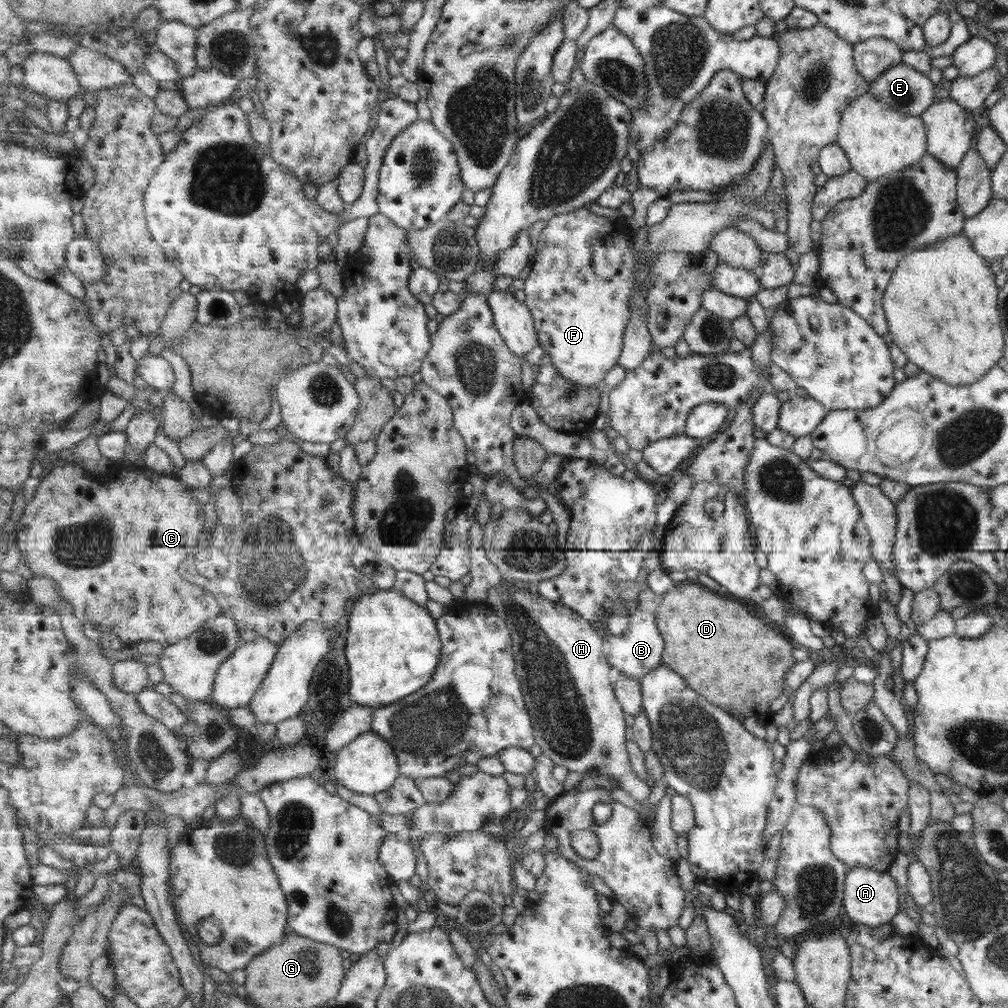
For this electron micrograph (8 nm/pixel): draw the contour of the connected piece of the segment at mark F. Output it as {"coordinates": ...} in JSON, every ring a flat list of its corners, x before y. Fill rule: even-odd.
{"coordinates":[[585,208,577,209,565,214,559,214,554,216,553,219,547,221,547,226,540,232,539,248,532,257,532,269,525,280,524,294,526,296,525,304,533,315,537,334,540,340,540,346,543,348,546,354,546,360,552,362,555,368,568,380,579,386,597,386,599,382,603,382,603,378,607,376,607,372,619,364,619,356,622,355,624,345,624,334,627,325,631,320,631,300,633,300,633,290,635,284,636,272,636,255,634,252,635,236,632,236,632,240,629,240,629,236,625,236,625,230,621,232,621,228,617,228,616,221,609,221,604,217,597,216,586,210]]}

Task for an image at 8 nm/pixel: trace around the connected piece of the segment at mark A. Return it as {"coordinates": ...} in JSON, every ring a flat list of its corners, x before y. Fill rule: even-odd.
{"coordinates":[[859,866,848,869,842,888,842,905,845,916,853,924,858,923,867,927,877,927,889,923,898,911,897,896,899,893,896,885,887,871,877,872,872,868]]}

